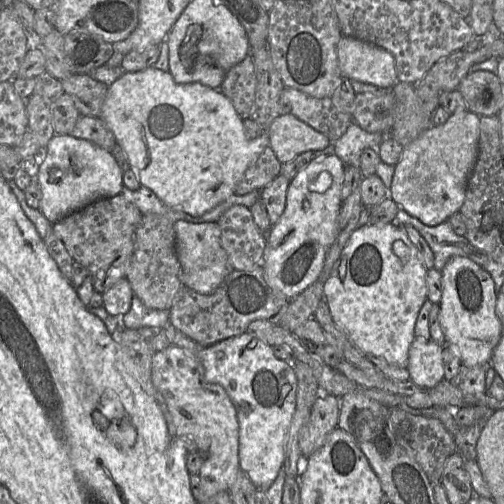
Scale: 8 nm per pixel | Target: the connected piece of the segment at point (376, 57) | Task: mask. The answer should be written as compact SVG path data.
M342 36L337 45L338 65L343 77L391 89L397 78L393 55L374 44Z

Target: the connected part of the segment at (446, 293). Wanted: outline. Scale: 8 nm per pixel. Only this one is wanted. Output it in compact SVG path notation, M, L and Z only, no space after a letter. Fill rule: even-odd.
M456 256L443 267L441 281L439 320L446 344L456 351L461 364L465 366L490 364L493 350L502 334L502 324L496 314L495 284L491 275L471 259Z

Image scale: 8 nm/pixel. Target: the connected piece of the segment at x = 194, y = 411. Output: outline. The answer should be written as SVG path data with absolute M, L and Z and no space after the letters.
M169 345L156 351L151 362L151 380L163 396L171 413L177 435L187 435L206 454L199 471L200 483L207 497L228 491L240 471L238 459L239 424L236 410L219 384L207 382L200 361L185 348Z

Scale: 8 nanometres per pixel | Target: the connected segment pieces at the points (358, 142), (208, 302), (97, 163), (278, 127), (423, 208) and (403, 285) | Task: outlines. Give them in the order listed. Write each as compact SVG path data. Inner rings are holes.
M352 118L346 132L335 142L335 154L340 158L345 166L359 168L360 156L364 149L377 149L384 136L388 134L371 133L363 130Z
M260 265L253 270L232 270L210 295L183 287L170 308L169 322L193 341L209 346L246 332L254 320L278 324L289 307L289 301L266 283Z
M55 135L49 141L37 180L41 188L38 208L51 224L98 199L120 195L124 187L123 171L111 152L71 135Z
M292 114L278 116L268 128L270 147L281 164L307 151L325 149L329 138Z
M468 109L455 112L442 125L430 125L412 142L403 146L401 158L394 166L394 174L389 196L411 216L427 226L437 226L447 221L451 215L460 211L465 200L469 178L478 157L479 118Z
M388 223L356 228L324 284L334 323L363 354L407 368L417 317L427 300L427 271L420 253L402 227ZM397 240L403 241L409 249L406 262L393 253L392 245Z

